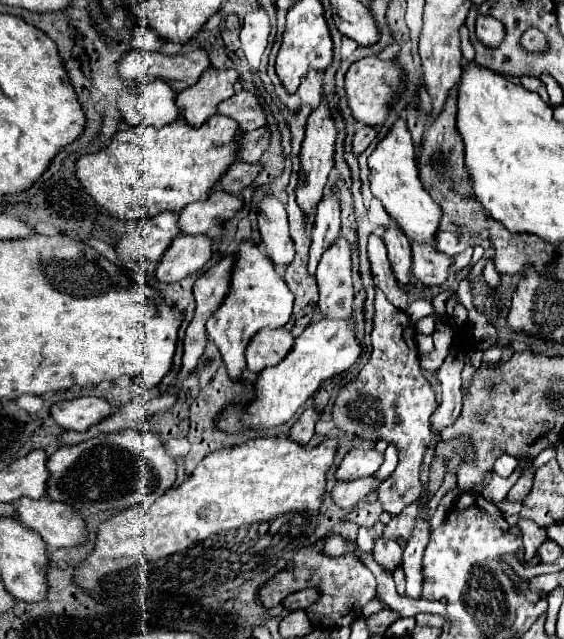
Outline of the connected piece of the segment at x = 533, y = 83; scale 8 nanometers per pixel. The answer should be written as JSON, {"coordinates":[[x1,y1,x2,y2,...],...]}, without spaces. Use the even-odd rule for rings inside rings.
{"coordinates":[[521,77,521,85,525,89,531,89,531,91,537,91,541,97,547,97,545,89,543,89,543,83,537,79,537,77]]}

